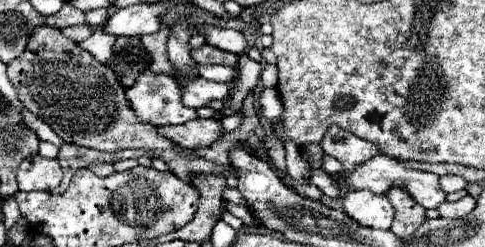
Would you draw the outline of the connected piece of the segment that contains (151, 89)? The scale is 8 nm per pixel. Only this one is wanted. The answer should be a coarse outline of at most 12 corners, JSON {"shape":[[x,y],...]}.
{"shape":[[138,75],[126,97],[154,127],[196,119],[174,77]]}

